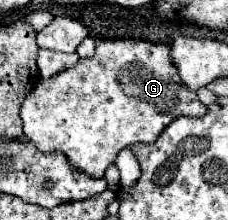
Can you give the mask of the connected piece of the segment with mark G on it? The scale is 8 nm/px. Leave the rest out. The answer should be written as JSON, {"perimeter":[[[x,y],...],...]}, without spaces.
{"perimeter":[[[104,39],[96,53],[74,67],[40,79],[22,103],[24,137],[40,151],[60,149],[72,167],[100,177],[116,155],[134,143],[152,143],[176,117],[200,117],[206,107],[196,93],[188,93],[168,61],[168,45],[150,41]]]}

